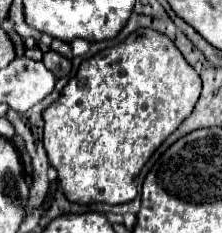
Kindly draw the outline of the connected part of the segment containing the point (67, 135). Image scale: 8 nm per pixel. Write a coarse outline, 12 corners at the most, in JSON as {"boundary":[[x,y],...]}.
{"boundary":[[151,28],[43,112],[67,200],[131,202],[199,74]]}

